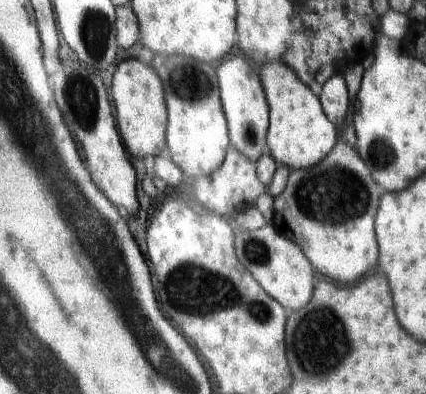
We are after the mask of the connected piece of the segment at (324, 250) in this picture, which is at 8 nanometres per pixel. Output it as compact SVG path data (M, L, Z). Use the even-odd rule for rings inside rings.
M339 139L334 150L317 166L291 172L285 191L274 194L275 216L278 224L292 236L295 244L309 257L310 263L324 279L335 279L335 282L348 286L373 271L373 267L377 265L379 249L375 241L373 219L377 213L379 197L382 197L383 193L385 191L373 179L369 166L356 149Z

